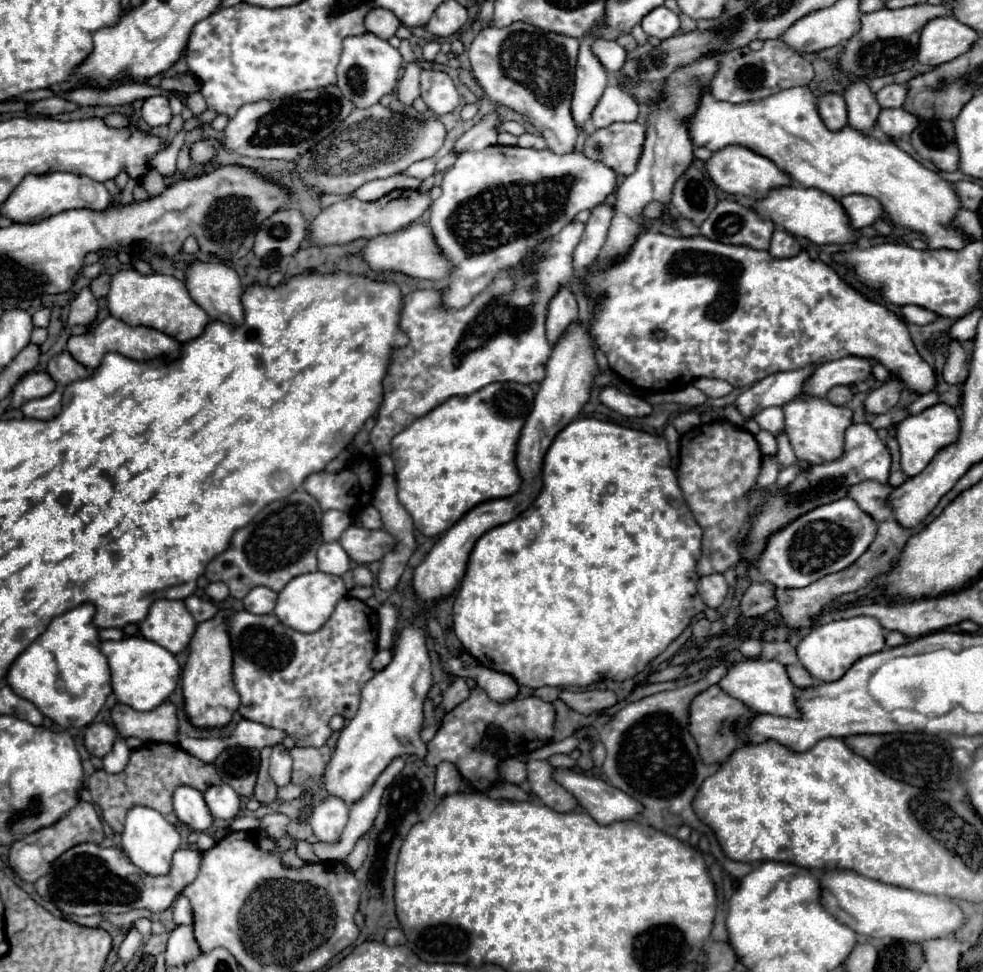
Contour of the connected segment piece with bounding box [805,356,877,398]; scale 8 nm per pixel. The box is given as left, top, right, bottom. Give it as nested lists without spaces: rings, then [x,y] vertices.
[[[845,356],[833,362],[825,362],[815,368],[813,376],[805,382],[805,394],[813,396],[825,396],[833,386],[839,384],[857,384],[867,378],[871,378],[871,370],[877,364],[873,358],[861,358],[861,356]]]

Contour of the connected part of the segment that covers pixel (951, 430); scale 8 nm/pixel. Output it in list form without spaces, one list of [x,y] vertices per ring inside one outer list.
[[[935,404],[919,414],[909,414],[895,426],[895,438],[901,448],[901,468],[907,476],[919,474],[931,460],[933,456],[945,448],[947,444],[955,442],[959,434],[959,416],[955,408],[947,404]]]

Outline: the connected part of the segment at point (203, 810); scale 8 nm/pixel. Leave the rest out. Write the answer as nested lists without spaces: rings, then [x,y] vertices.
[[[179,786],[173,792],[173,806],[177,818],[197,832],[207,832],[215,824],[215,818],[211,816],[203,794],[195,788]]]

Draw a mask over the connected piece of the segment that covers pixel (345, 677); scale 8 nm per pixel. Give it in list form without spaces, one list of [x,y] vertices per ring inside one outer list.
[[[345,596],[335,612],[331,614],[331,618],[323,624],[323,628],[319,628],[317,632],[311,632],[311,634],[303,634],[303,632],[297,632],[297,630],[291,630],[289,626],[281,624],[277,620],[277,616],[273,614],[265,614],[265,616],[255,616],[247,610],[243,610],[243,638],[233,638],[233,682],[235,682],[235,688],[241,696],[241,706],[239,706],[239,714],[247,720],[253,720],[253,722],[259,722],[259,724],[265,724],[265,726],[271,726],[271,728],[279,728],[279,730],[285,730],[293,740],[295,740],[295,746],[303,746],[303,748],[309,748],[309,746],[323,746],[327,742],[327,738],[333,734],[333,730],[329,728],[329,720],[339,714],[347,720],[351,720],[359,708],[359,702],[361,702],[361,688],[377,674],[377,670],[371,668],[371,660],[377,652],[377,614],[373,608],[369,608],[365,602],[357,600],[357,598],[351,598],[351,596]]]

